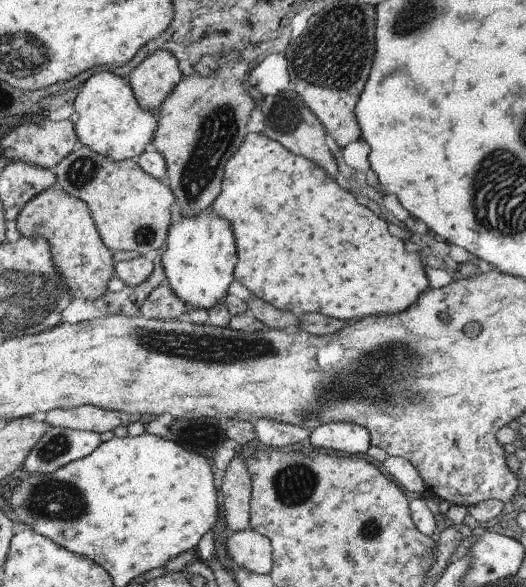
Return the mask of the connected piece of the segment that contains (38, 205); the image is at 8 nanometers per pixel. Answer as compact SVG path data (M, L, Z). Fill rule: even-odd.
M53 184L51 188L39 192L33 196L17 214L17 232L27 238L45 238L51 246L53 264L61 272L65 284L69 286L69 292L73 300L85 298L85 300L99 300L105 298L105 284L113 276L111 268L111 250L103 244L101 236L97 234L95 222L89 214L89 206L73 198L69 192Z

